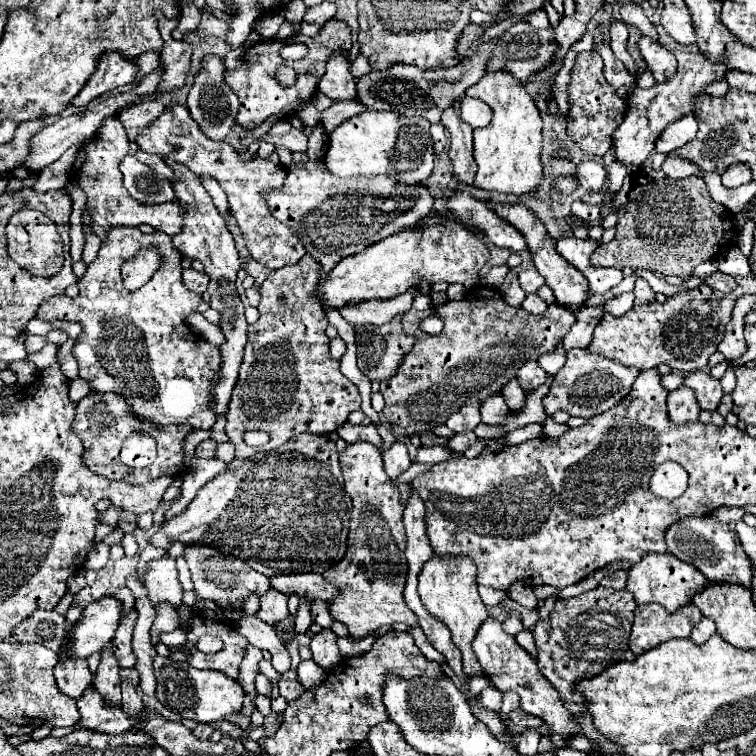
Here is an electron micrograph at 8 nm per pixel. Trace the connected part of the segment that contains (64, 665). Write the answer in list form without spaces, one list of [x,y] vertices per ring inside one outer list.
[[[64,656],[64,660],[60,660],[60,664],[56,664],[54,678],[56,678],[58,690],[74,700],[78,700],[86,692],[86,688],[92,684],[92,674],[88,670],[88,662],[72,660],[68,656]]]

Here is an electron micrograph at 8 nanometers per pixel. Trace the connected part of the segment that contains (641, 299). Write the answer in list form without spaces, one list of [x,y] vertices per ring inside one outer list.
[[[643,278],[636,280],[636,286],[634,286],[633,294],[636,296],[634,304],[640,306],[640,304],[652,304],[656,300],[656,294],[654,290],[650,288],[648,282]]]

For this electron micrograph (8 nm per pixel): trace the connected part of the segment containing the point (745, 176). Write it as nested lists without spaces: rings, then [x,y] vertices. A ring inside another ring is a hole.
[[[736,164],[736,166],[730,166],[724,174],[722,174],[722,184],[726,188],[738,188],[742,184],[750,182],[750,172],[746,168],[746,164]]]

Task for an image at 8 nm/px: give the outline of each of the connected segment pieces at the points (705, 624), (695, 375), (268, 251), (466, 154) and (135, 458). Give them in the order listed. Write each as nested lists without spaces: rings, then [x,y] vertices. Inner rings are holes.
[[[702,618],[700,624],[694,626],[690,640],[694,644],[704,644],[712,634],[716,634],[716,624],[712,624],[712,620],[708,620],[708,618]]]
[[[690,372],[684,378],[684,384],[694,390],[698,406],[708,412],[714,412],[716,406],[720,404],[720,398],[724,396],[720,382],[714,380],[708,372]]]
[[[172,108],[168,114],[172,118],[166,118],[166,112],[164,112],[158,120],[154,120],[148,128],[144,128],[138,134],[138,138],[136,138],[138,148],[148,154],[156,154],[162,158],[172,158],[176,162],[182,162],[198,176],[210,174],[212,178],[216,178],[220,182],[222,190],[228,194],[230,210],[240,226],[246,250],[250,252],[252,260],[260,262],[262,266],[266,266],[270,270],[276,270],[276,268],[282,268],[288,264],[296,264],[306,254],[300,238],[296,236],[296,232],[292,228],[278,222],[270,214],[268,204],[262,200],[262,192],[266,192],[270,188],[280,188],[284,184],[286,174],[288,174],[286,168],[280,164],[272,164],[270,160],[262,160],[258,156],[242,162],[230,144],[210,140],[198,128],[198,124],[190,118],[186,108]]]
[[[454,108],[442,112],[442,124],[450,132],[448,156],[452,162],[452,174],[462,184],[472,184],[476,174],[476,162],[472,158],[472,128],[458,118]]]
[[[132,434],[124,442],[124,448],[120,452],[120,460],[126,466],[148,466],[152,460],[152,448],[154,448],[154,438],[152,436],[142,436],[142,434]]]

